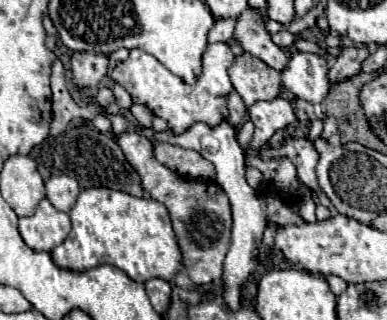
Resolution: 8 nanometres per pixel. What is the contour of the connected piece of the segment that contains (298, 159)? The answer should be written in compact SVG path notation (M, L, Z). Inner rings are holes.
M290 138L286 140L280 148L270 148L270 146L262 146L260 158L274 158L274 156L288 156L298 170L298 178L302 180L304 186L308 186L310 190L318 190L318 182L316 182L316 164L318 164L318 152L314 148L314 144L310 144L306 138Z

